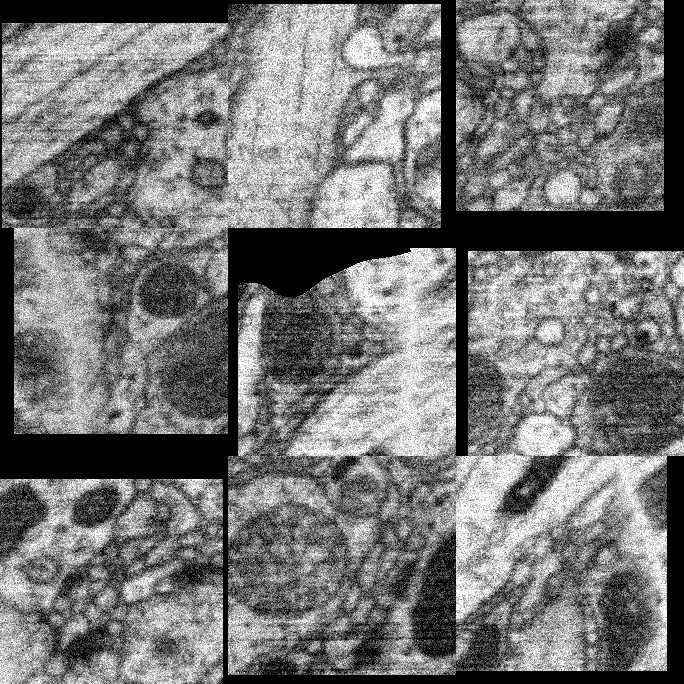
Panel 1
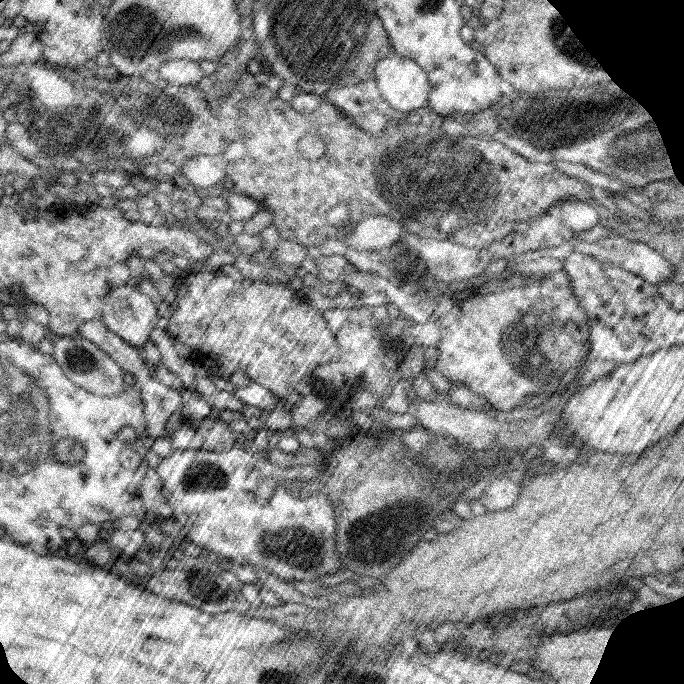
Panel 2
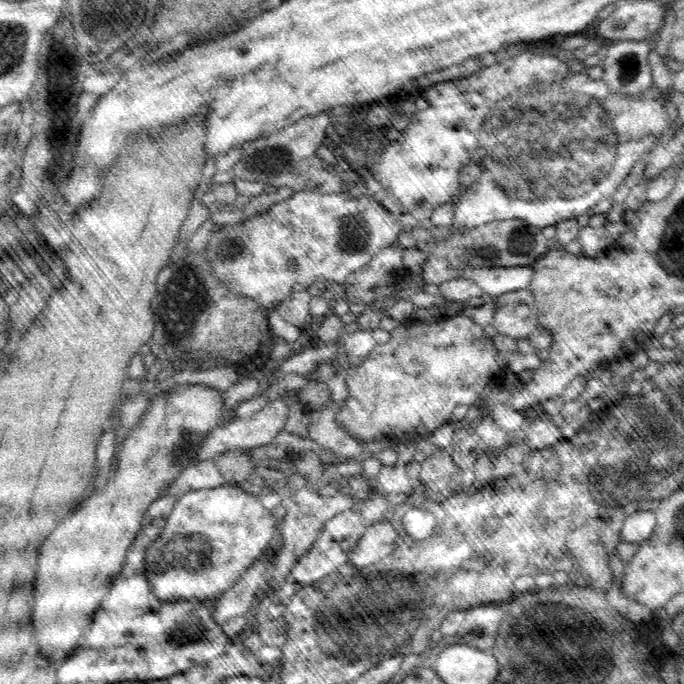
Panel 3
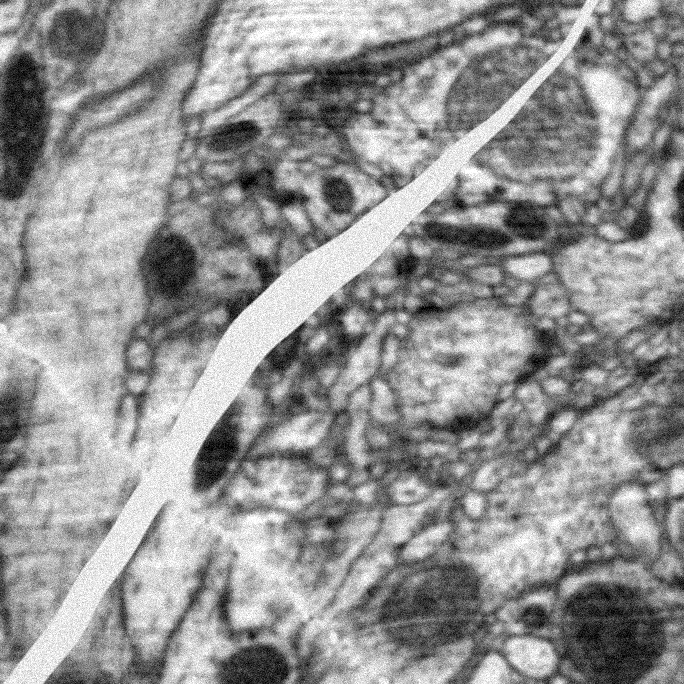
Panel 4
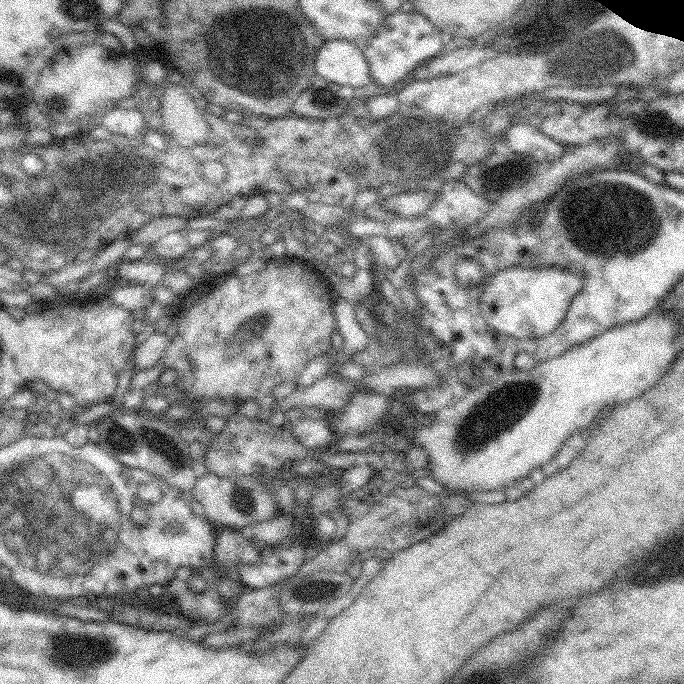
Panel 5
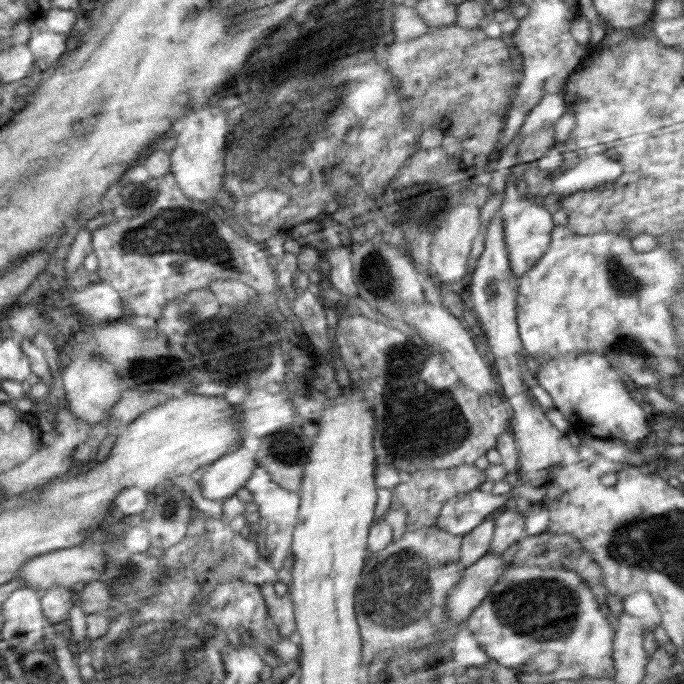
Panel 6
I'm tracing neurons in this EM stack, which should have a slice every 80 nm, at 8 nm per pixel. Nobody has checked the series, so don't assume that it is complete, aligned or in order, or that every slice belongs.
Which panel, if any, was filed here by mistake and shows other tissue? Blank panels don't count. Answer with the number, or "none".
6

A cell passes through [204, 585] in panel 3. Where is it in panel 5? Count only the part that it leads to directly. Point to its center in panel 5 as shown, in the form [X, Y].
[519, 301]

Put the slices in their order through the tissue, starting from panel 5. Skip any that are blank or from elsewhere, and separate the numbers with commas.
5, 4, 3, 2, 1

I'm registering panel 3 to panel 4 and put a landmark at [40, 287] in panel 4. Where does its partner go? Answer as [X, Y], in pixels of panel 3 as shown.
[69, 291]

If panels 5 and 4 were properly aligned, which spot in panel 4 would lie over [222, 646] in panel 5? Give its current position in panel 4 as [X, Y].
[290, 57]

